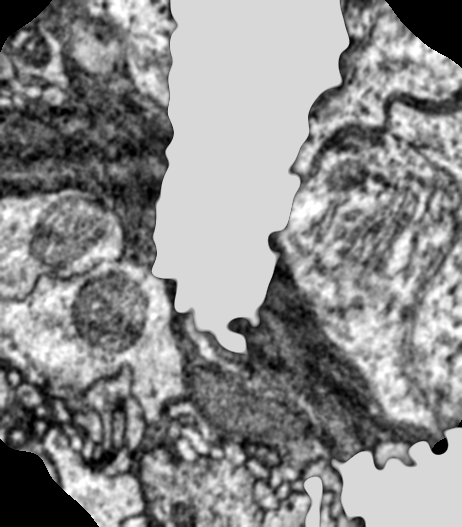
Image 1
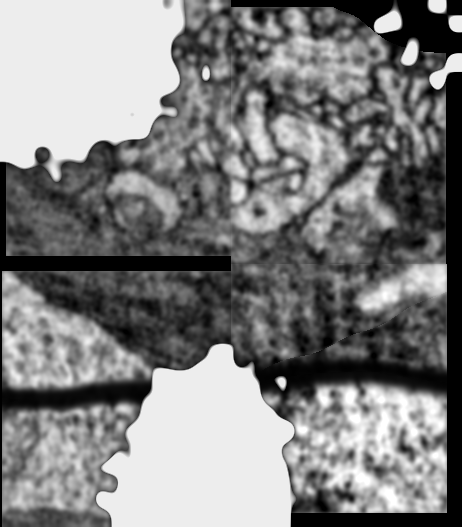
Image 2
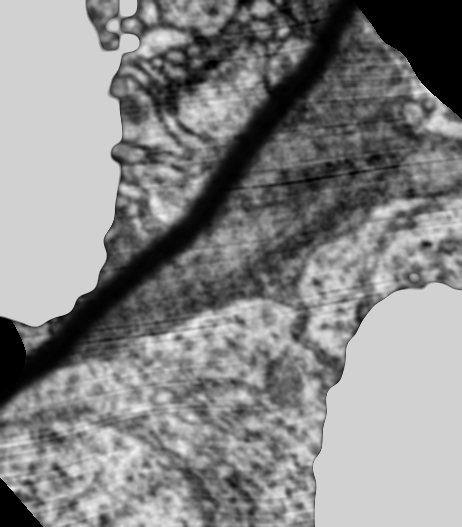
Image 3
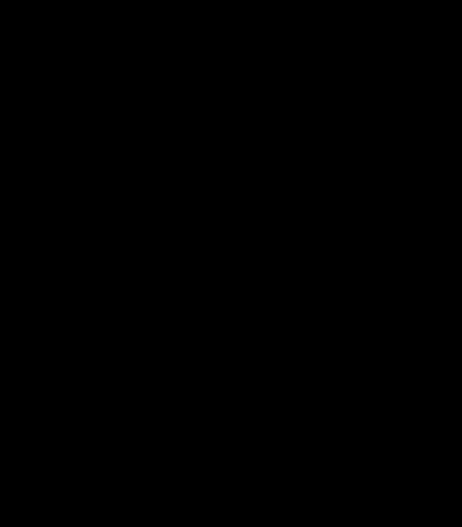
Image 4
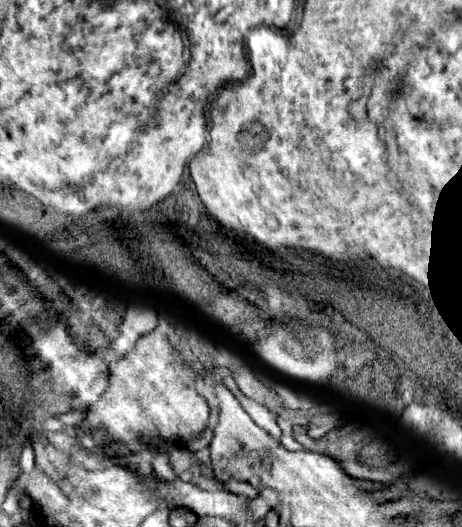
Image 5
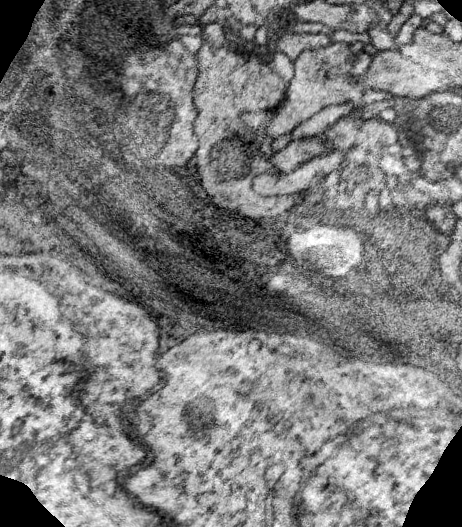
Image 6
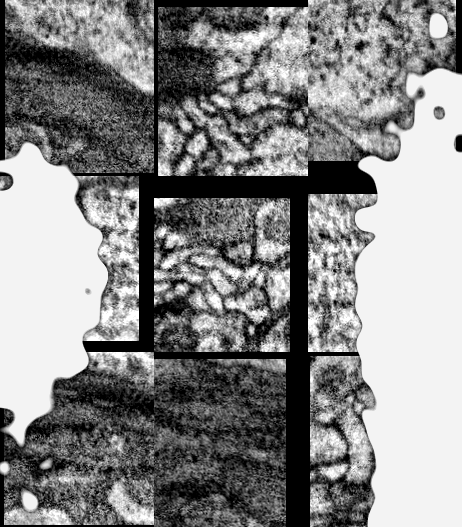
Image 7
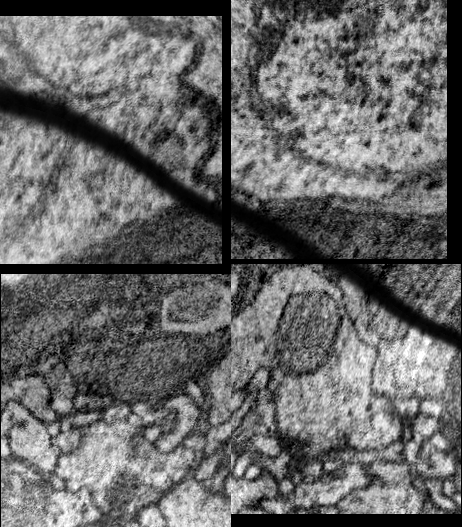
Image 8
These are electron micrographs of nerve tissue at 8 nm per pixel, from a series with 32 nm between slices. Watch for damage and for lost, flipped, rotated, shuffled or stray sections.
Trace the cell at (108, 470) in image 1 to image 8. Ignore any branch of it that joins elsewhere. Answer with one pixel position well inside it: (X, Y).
(206, 471)

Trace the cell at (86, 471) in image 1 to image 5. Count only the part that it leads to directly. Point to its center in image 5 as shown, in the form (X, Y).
(311, 486)

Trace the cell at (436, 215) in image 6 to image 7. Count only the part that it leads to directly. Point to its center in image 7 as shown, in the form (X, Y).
(239, 253)

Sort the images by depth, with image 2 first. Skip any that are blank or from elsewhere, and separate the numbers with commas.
2, 7, 6, 5, 3, 8, 1

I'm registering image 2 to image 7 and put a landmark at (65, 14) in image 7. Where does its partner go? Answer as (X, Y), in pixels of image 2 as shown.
(79, 349)

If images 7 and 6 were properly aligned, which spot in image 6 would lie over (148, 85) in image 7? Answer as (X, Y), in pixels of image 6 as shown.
(417, 377)

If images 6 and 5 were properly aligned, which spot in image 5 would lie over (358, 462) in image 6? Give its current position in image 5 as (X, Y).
(430, 161)

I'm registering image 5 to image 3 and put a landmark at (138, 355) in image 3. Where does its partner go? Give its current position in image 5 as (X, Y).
(343, 242)

